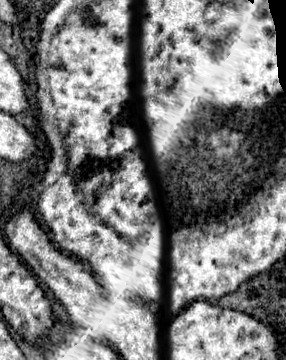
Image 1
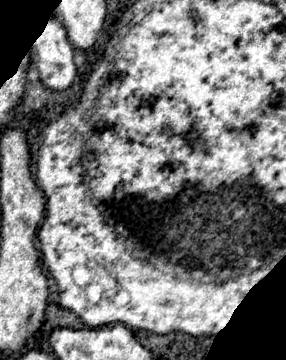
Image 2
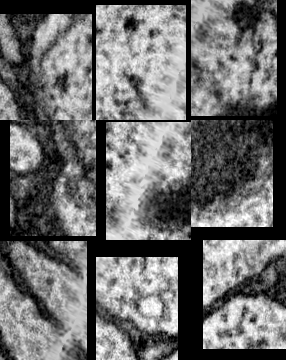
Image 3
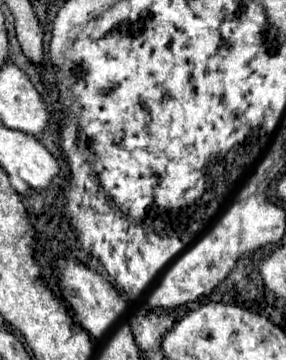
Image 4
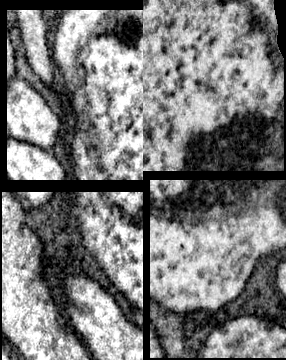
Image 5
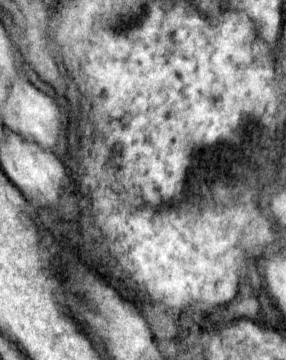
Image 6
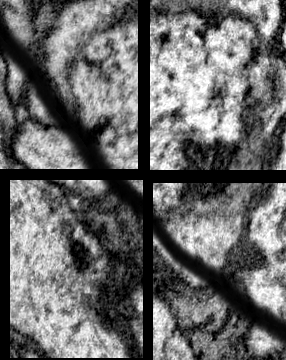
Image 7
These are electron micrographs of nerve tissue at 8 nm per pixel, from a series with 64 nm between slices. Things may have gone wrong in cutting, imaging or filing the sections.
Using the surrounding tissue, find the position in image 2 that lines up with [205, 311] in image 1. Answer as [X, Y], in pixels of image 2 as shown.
[121, 336]

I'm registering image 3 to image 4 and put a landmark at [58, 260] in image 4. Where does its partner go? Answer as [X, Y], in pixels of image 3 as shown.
[34, 257]

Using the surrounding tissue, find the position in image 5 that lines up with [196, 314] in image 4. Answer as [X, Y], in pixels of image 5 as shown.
[219, 326]

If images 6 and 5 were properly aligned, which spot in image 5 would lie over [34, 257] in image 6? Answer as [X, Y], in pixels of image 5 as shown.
[36, 269]

